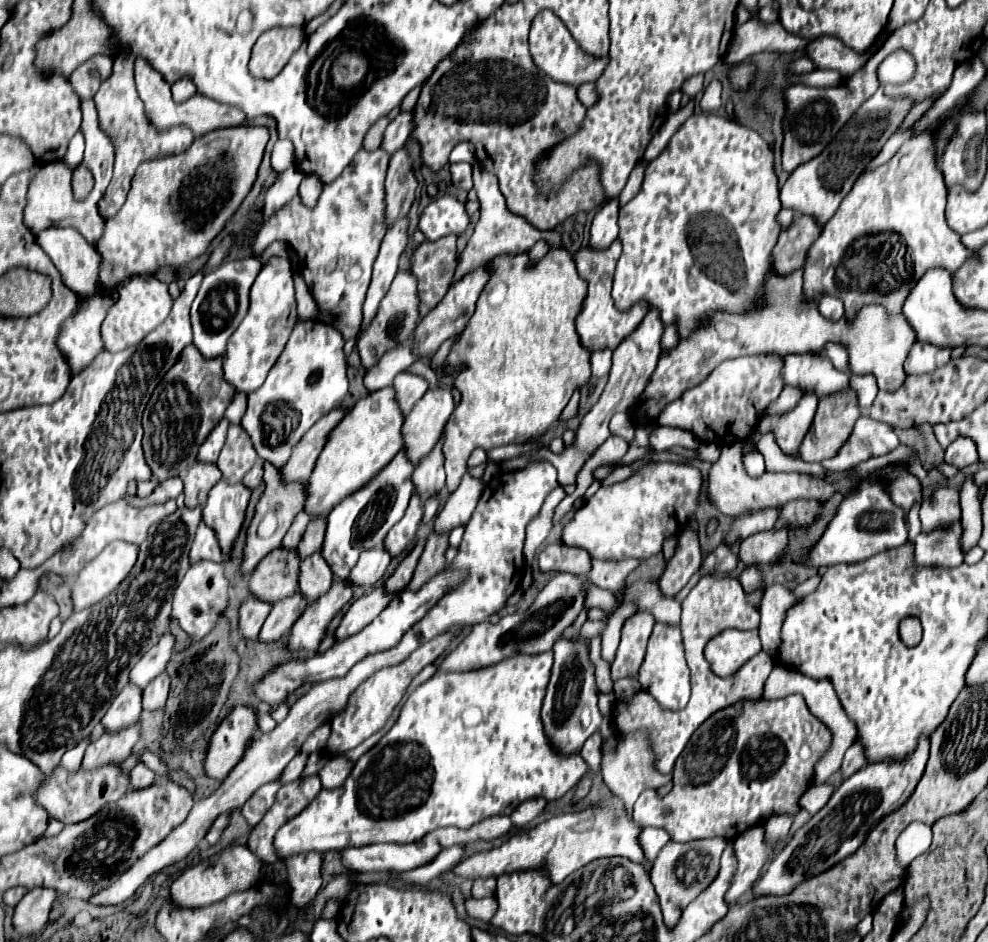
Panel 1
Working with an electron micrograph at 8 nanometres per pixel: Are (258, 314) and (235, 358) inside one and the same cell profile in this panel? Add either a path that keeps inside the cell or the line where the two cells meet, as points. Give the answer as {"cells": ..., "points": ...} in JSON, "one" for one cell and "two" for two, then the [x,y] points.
{"cells":"one","points":[[258,325],[244,328]]}

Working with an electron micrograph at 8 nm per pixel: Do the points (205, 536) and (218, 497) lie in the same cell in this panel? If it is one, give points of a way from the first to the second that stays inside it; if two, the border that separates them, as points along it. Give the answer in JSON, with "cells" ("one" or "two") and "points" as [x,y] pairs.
{"cells":"two","points":[[203,522],[213,526],[213,528],[216,530],[219,539],[219,544],[221,545],[223,556],[225,558]]}

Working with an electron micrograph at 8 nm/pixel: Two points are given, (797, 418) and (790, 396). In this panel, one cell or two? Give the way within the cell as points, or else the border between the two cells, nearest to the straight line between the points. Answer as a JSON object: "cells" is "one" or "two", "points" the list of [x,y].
{"cells":"two","points":[[765,414],[778,416],[792,411],[804,396],[804,392]]}

